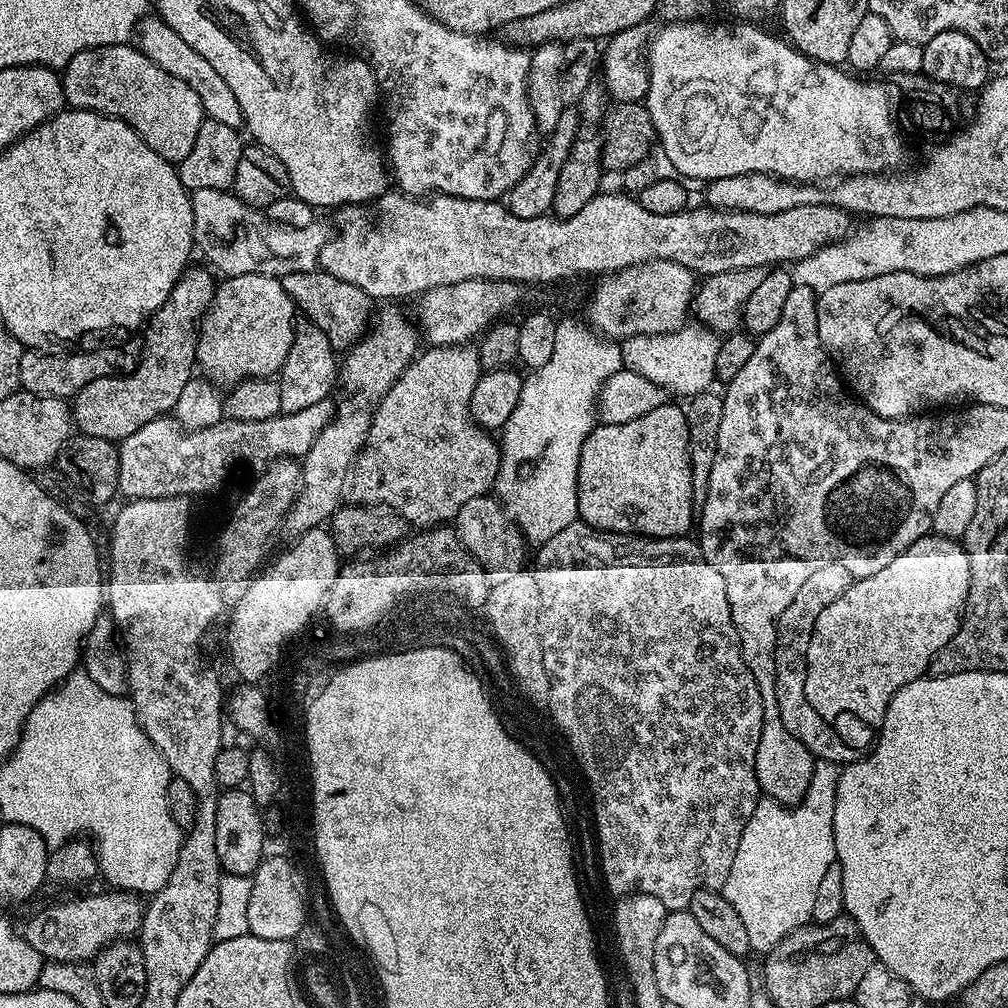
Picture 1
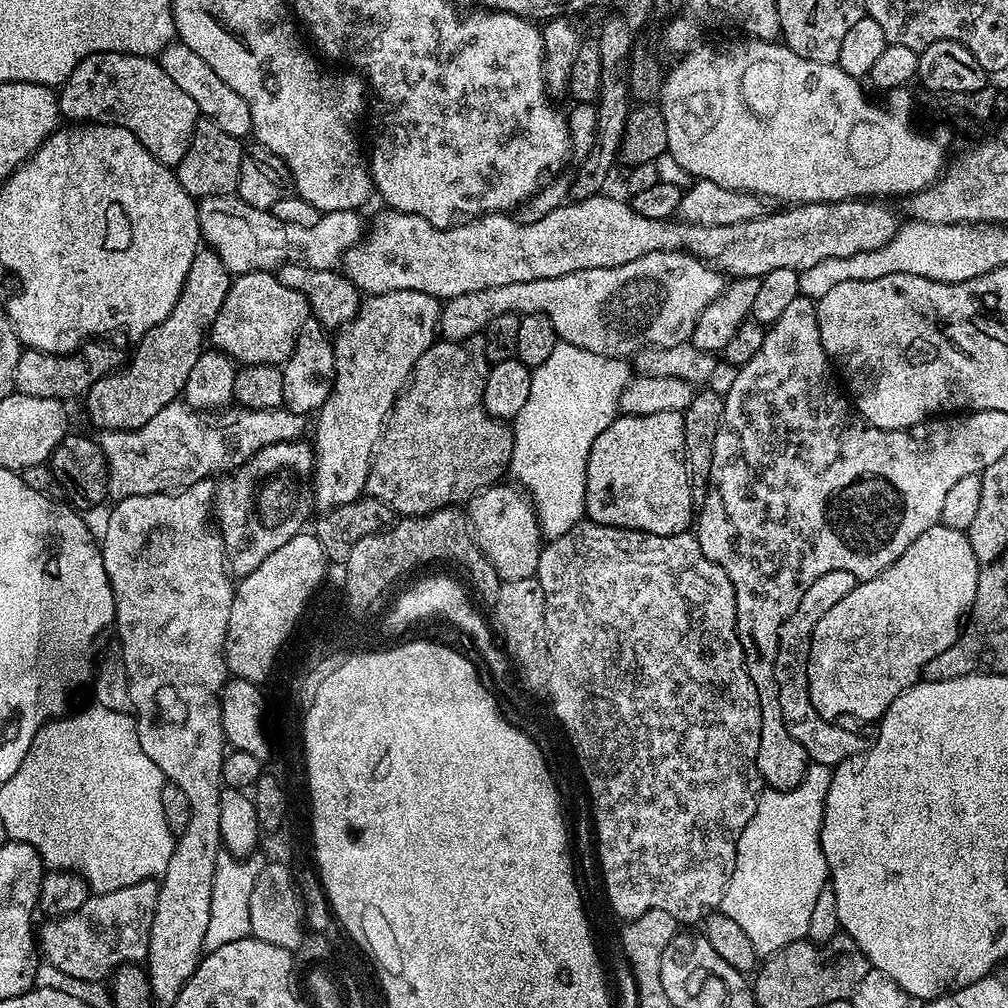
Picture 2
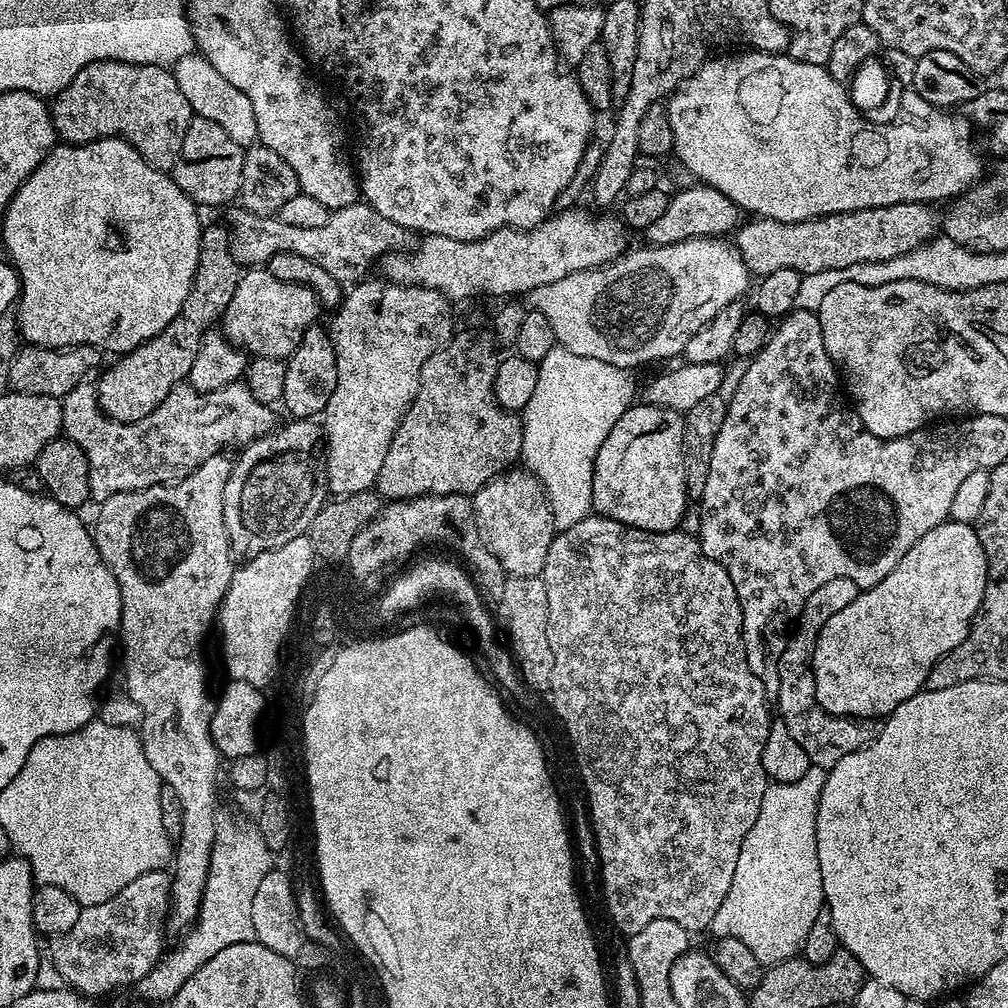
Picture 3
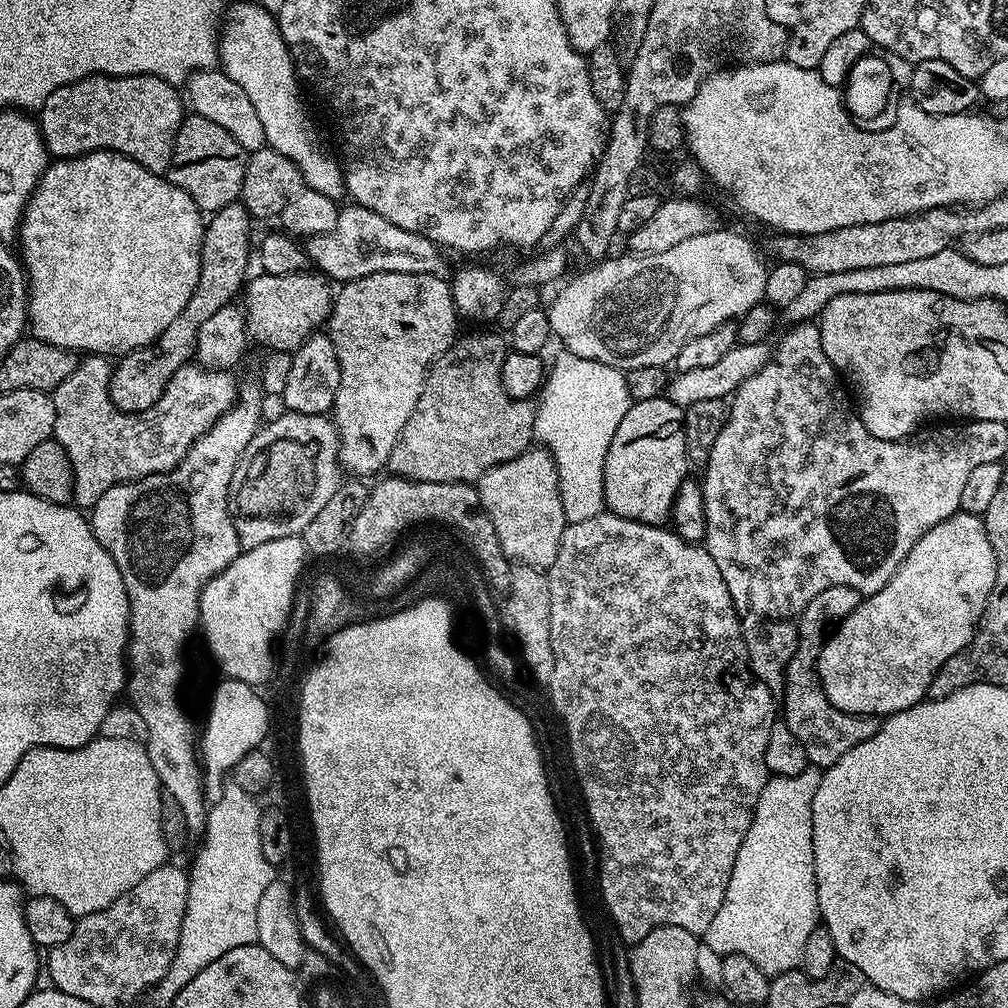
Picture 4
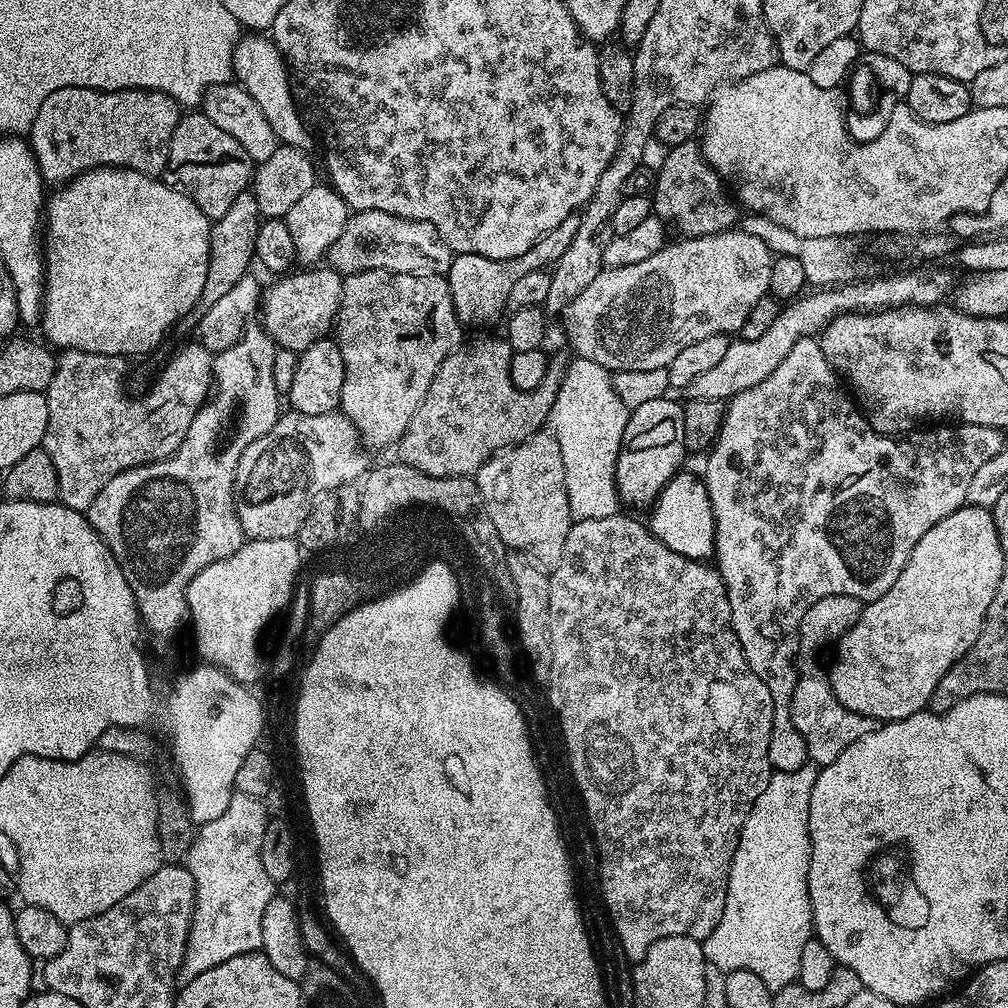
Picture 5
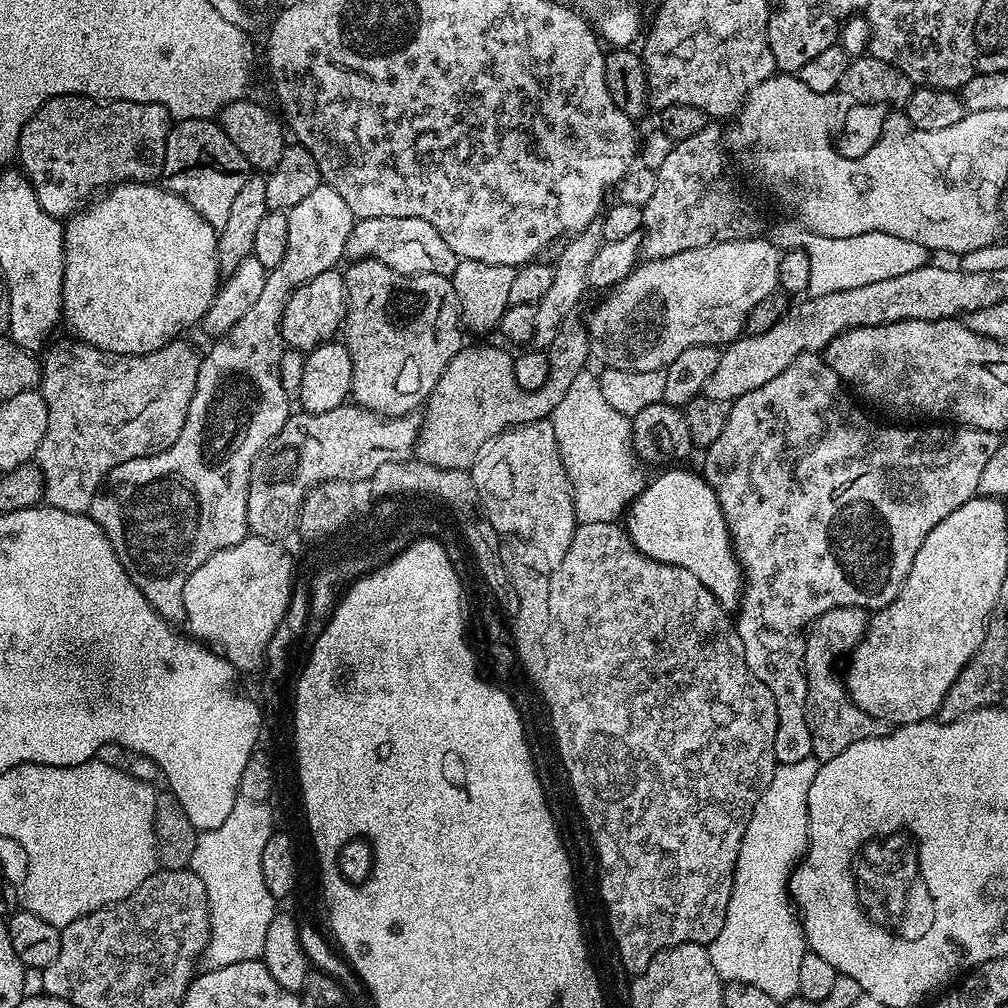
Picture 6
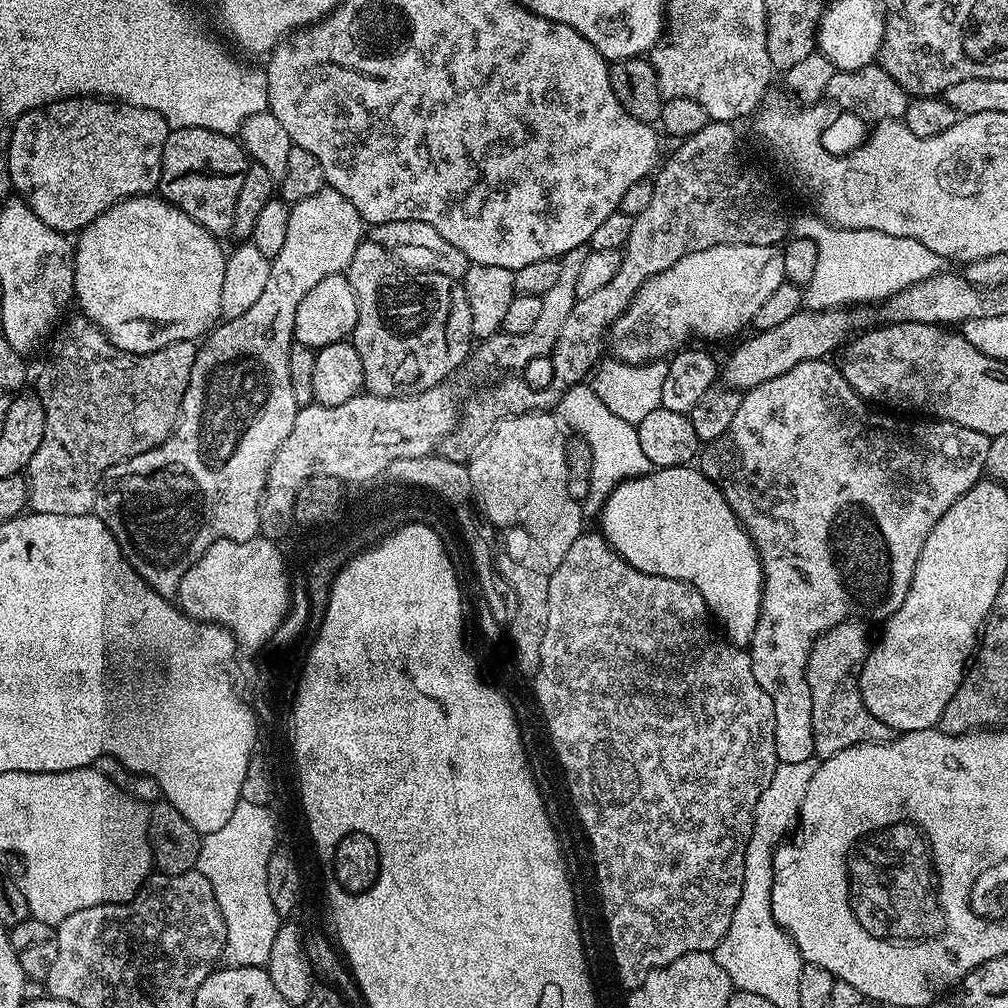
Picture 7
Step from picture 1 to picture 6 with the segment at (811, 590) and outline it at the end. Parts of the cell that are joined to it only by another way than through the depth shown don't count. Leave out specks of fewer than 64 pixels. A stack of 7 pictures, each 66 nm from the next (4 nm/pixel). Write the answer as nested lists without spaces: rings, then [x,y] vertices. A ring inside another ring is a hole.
[[[842,606],[826,610],[826,614],[813,620],[807,629],[804,642],[806,726],[810,726],[812,755],[821,762],[842,754],[842,750],[846,750],[846,746],[854,746],[854,742],[884,736],[890,731],[890,726],[886,722],[866,714],[850,698],[841,669],[836,669],[840,655],[842,660],[842,657],[851,653],[854,645],[866,634],[869,619],[870,613],[867,608]]]

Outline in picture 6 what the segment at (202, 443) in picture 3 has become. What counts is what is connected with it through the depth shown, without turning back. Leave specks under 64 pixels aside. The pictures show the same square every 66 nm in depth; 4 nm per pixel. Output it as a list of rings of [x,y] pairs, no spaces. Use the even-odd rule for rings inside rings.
[[[184,338],[172,340],[166,346],[162,346],[145,356],[119,356],[118,354],[110,354],[106,350],[98,350],[94,346],[84,343],[83,340],[67,339],[58,341],[56,345],[53,343],[47,349],[47,352],[49,351],[48,357],[43,357],[42,360],[38,391],[44,396],[48,417],[46,418],[46,434],[42,434],[42,446],[38,446],[34,460],[35,463],[39,464],[44,475],[44,500],[58,510],[87,513],[89,506],[92,505],[93,498],[100,491],[104,479],[115,468],[122,466],[122,462],[153,456],[170,446],[174,446],[174,442],[178,442],[178,434],[182,434],[182,426],[186,422],[186,410],[190,410],[190,398],[194,398],[202,352],[201,349],[196,349],[194,345],[187,344],[187,339]]]

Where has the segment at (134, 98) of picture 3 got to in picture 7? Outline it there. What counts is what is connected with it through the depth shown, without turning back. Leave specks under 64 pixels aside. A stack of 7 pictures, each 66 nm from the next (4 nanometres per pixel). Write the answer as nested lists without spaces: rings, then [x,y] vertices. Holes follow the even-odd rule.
[[[73,98],[70,100],[56,100],[47,104],[45,108],[35,108],[22,114],[11,125],[12,137],[6,141],[8,149],[8,169],[15,195],[25,201],[46,226],[65,234],[78,234],[90,222],[94,222],[108,208],[114,207],[119,200],[128,200],[132,196],[146,196],[155,193],[160,186],[160,171],[162,170],[162,146],[166,146],[169,127],[160,112],[139,108],[133,104],[113,102],[107,98]]]

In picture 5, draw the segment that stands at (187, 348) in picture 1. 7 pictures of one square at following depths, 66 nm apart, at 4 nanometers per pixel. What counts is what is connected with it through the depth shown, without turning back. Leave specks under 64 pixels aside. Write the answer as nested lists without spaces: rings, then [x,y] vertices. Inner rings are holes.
[[[250,190],[238,194],[238,198],[234,198],[230,210],[226,210],[226,214],[222,214],[222,218],[215,220],[210,234],[210,262],[206,274],[206,286],[202,288],[200,301],[197,302],[191,313],[184,317],[183,327],[188,327],[188,330],[195,329],[202,314],[206,310],[210,310],[210,306],[214,306],[214,302],[219,302],[243,276],[249,275],[251,268],[248,267],[253,267],[256,258],[256,243],[261,223],[258,198],[254,198],[254,194]]]

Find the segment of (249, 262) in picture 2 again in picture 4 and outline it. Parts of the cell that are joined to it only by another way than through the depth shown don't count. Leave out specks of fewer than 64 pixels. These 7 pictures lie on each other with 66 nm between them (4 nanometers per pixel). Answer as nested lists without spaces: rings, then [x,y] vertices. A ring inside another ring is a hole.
[[[349,203],[347,207],[340,208],[334,230],[307,237],[308,259],[317,273],[323,274],[332,282],[335,280],[347,282],[379,272],[436,274],[441,271],[441,249],[429,236],[424,236],[420,232],[402,230],[402,226],[394,226],[394,222],[382,218],[382,214],[374,214],[374,210],[366,210],[361,204]]]

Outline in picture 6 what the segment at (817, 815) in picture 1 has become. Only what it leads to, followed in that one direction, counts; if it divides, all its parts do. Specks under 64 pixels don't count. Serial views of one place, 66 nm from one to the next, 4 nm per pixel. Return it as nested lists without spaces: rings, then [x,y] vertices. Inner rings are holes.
[[[810,755],[802,758],[802,762],[777,764],[774,778],[770,778],[770,786],[762,790],[754,810],[750,814],[750,822],[746,826],[746,834],[742,838],[742,850],[738,850],[738,862],[734,870],[734,890],[730,894],[730,906],[726,910],[726,920],[718,937],[707,945],[711,965],[721,981],[742,982],[757,986],[764,994],[774,998],[781,1004],[785,1000],[795,999],[798,993],[799,967],[802,958],[807,954],[804,929],[799,915],[790,899],[788,882],[796,865],[804,858],[808,850],[808,799],[810,785],[818,774],[821,761]]]

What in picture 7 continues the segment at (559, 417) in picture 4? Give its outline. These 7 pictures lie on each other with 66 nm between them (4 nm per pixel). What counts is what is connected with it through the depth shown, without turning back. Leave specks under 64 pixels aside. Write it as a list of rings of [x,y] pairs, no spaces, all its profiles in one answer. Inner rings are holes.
[[[591,383],[576,384],[566,392],[560,400],[558,412],[563,423],[569,429],[572,427],[588,443],[588,456],[592,461],[588,464],[588,497],[583,497],[582,500],[585,513],[599,513],[608,501],[609,494],[623,480],[633,480],[653,471],[654,460],[652,464],[647,450],[640,445],[642,436],[637,425],[622,422],[622,418],[618,418],[618,414],[610,411],[602,403],[602,398],[594,394]]]

